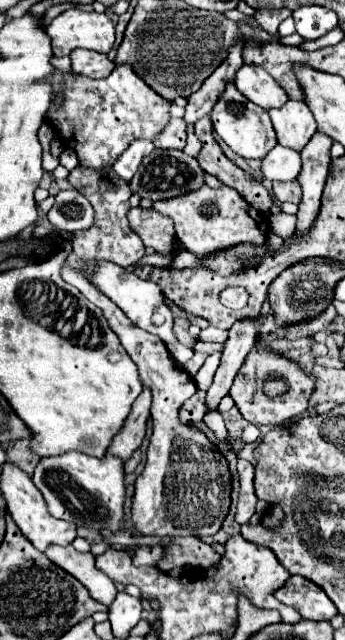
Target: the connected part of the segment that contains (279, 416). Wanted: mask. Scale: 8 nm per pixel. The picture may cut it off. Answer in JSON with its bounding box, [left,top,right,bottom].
[230,340,314,426]

